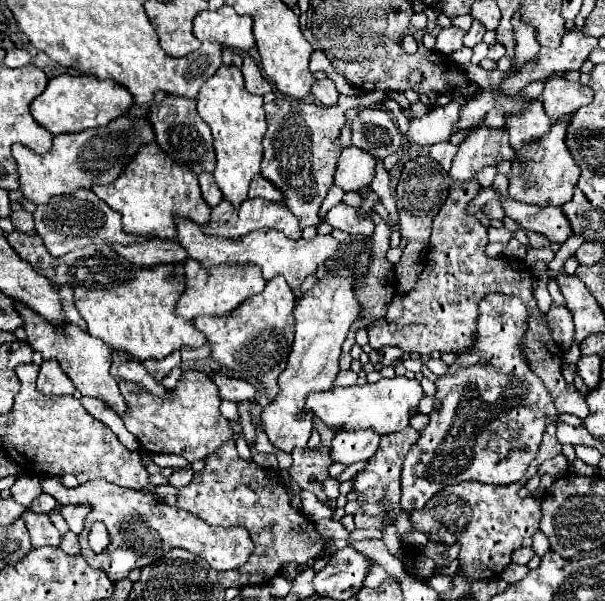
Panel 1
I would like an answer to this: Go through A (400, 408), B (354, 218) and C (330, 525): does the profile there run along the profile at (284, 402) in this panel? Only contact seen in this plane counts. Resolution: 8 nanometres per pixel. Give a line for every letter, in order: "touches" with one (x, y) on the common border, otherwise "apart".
A: touches (309, 394)
B: touches (361, 236)
C: apart

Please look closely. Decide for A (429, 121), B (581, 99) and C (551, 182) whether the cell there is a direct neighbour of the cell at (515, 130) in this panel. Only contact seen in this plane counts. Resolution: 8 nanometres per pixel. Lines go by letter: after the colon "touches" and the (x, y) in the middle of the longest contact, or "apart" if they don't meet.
A: apart
B: touches (544, 111)
C: touches (536, 139)

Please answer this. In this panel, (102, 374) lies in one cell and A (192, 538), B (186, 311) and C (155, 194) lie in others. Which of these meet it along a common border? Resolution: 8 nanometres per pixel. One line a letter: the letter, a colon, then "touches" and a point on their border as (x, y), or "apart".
A: apart
B: apart
C: apart

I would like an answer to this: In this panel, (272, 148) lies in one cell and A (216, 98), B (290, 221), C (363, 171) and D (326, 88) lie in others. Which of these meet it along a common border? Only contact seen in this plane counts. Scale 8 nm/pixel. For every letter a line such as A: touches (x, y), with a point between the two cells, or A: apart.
A: touches (262, 137)
B: touches (293, 214)
C: touches (336, 165)
D: touches (325, 104)

